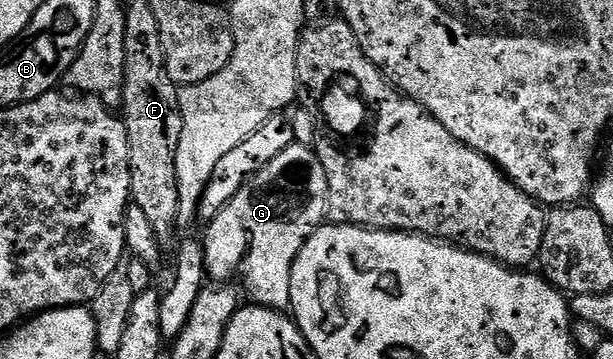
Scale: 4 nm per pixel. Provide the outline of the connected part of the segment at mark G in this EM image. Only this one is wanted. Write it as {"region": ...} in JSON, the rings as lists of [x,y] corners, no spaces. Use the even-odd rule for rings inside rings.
{"region":[[[293,143],[289,150],[281,150],[265,170],[261,170],[206,225],[207,237],[202,237],[206,275],[215,282],[227,282],[231,276],[243,276],[242,291],[252,305],[261,308],[290,309],[291,275],[295,259],[305,242],[314,232],[322,228],[327,220],[327,203],[329,202],[329,182],[325,166],[316,154],[314,147]]]}

